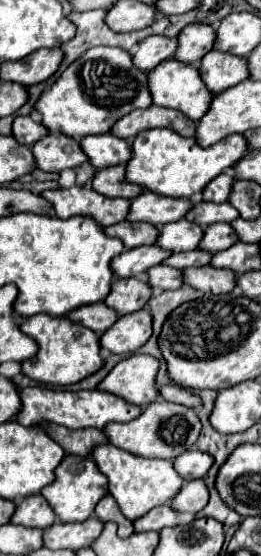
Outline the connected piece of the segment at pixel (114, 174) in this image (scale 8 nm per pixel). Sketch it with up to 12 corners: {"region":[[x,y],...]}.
{"region":[[124,165],[96,171],[90,187],[104,197],[134,199],[142,191],[124,181]]}

